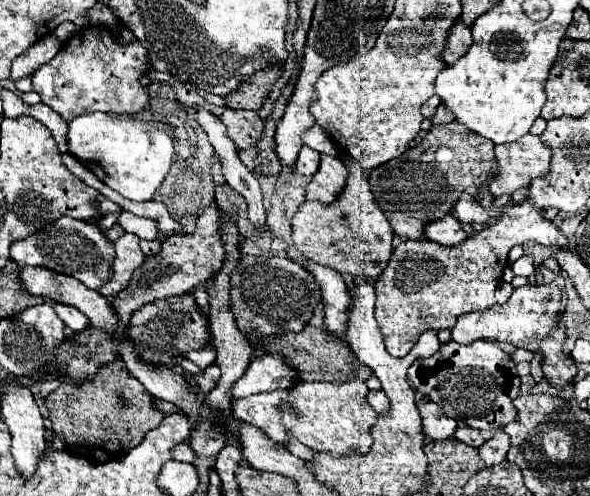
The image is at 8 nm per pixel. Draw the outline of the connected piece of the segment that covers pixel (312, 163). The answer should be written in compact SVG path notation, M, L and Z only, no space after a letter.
M303 145L303 149L299 151L297 163L295 163L295 173L301 175L315 175L319 169L319 153L313 151L311 147Z

